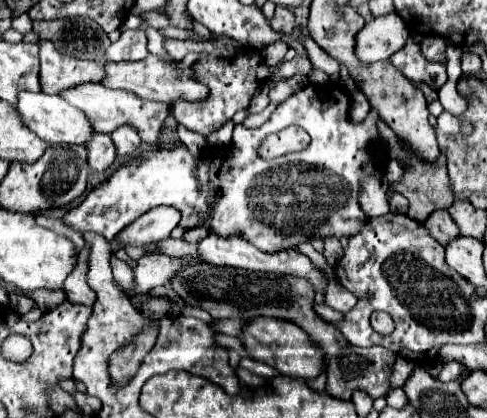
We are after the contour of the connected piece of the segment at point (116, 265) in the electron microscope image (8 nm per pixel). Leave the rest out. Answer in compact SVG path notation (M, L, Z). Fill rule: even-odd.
M115 256L111 258L111 268L113 268L113 276L115 276L115 282L123 288L123 290L133 290L135 288L135 278L133 278L133 270L129 268L127 262L123 260L117 260Z

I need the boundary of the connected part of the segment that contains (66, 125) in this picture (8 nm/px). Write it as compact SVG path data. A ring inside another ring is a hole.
M21 90L17 96L17 114L21 116L23 124L47 144L85 144L93 134L87 116L79 108L67 104L61 96Z

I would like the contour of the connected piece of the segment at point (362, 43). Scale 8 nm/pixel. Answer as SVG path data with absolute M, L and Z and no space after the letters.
M395 12L373 18L355 36L355 56L363 64L387 60L393 52L403 48L409 36L407 24Z

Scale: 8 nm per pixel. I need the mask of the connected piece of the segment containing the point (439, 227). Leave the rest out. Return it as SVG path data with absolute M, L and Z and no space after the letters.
M445 208L443 210L433 210L423 224L439 244L447 244L447 240L451 240L459 234L455 220L451 220L451 216Z

